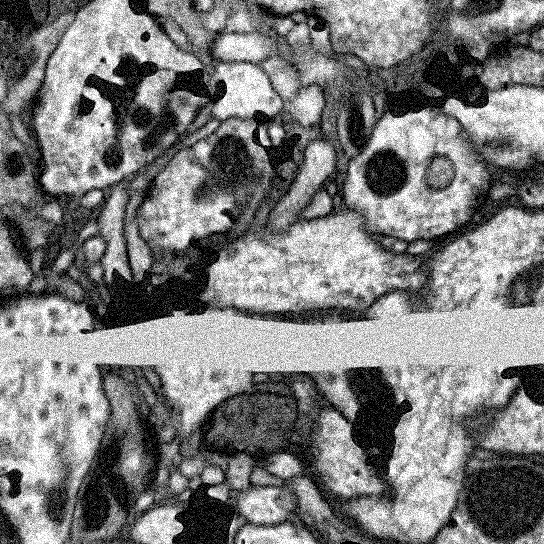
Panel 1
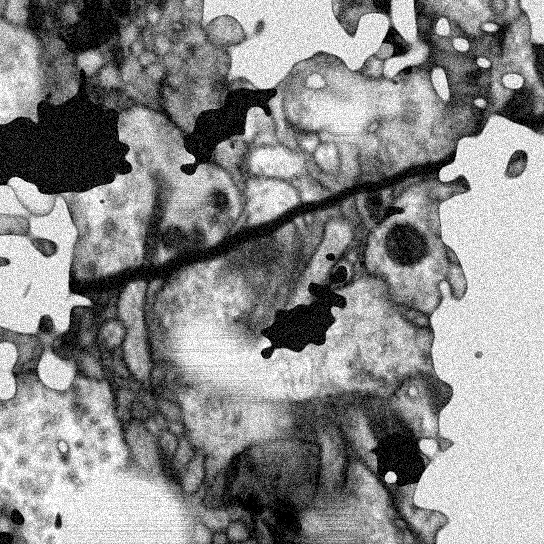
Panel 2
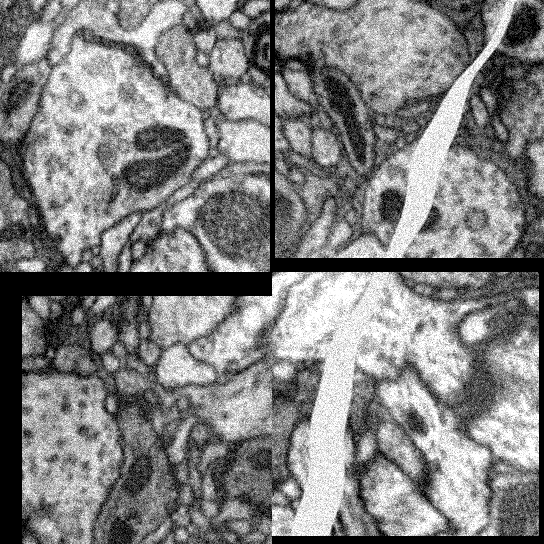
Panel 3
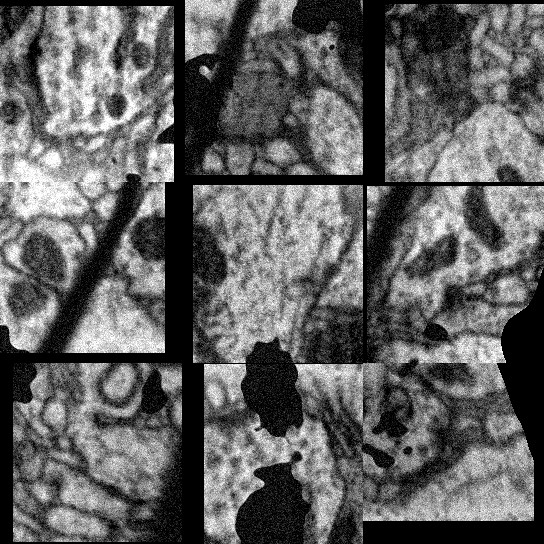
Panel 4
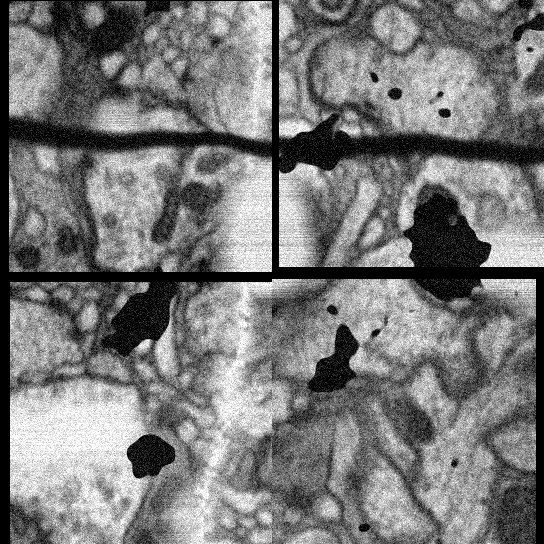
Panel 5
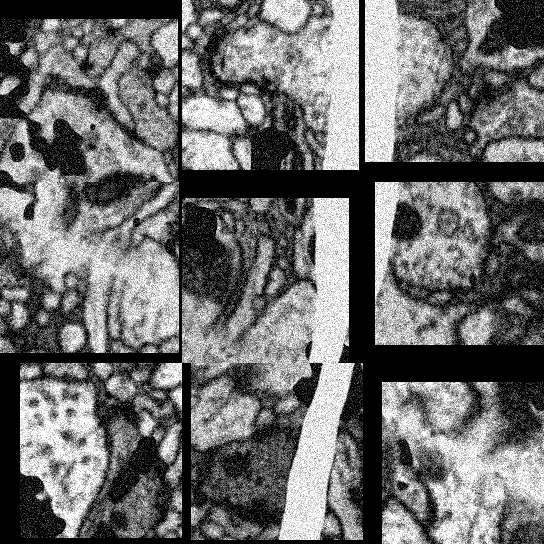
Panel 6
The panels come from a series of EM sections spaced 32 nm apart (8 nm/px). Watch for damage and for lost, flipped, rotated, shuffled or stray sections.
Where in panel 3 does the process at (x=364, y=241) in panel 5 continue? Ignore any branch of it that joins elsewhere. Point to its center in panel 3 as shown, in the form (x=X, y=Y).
(x=339, y=237)

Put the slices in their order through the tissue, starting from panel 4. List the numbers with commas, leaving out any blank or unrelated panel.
4, 1, 2, 5, 6, 3

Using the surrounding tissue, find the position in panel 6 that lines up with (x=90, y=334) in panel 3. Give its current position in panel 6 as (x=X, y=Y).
(x=56, y=339)

